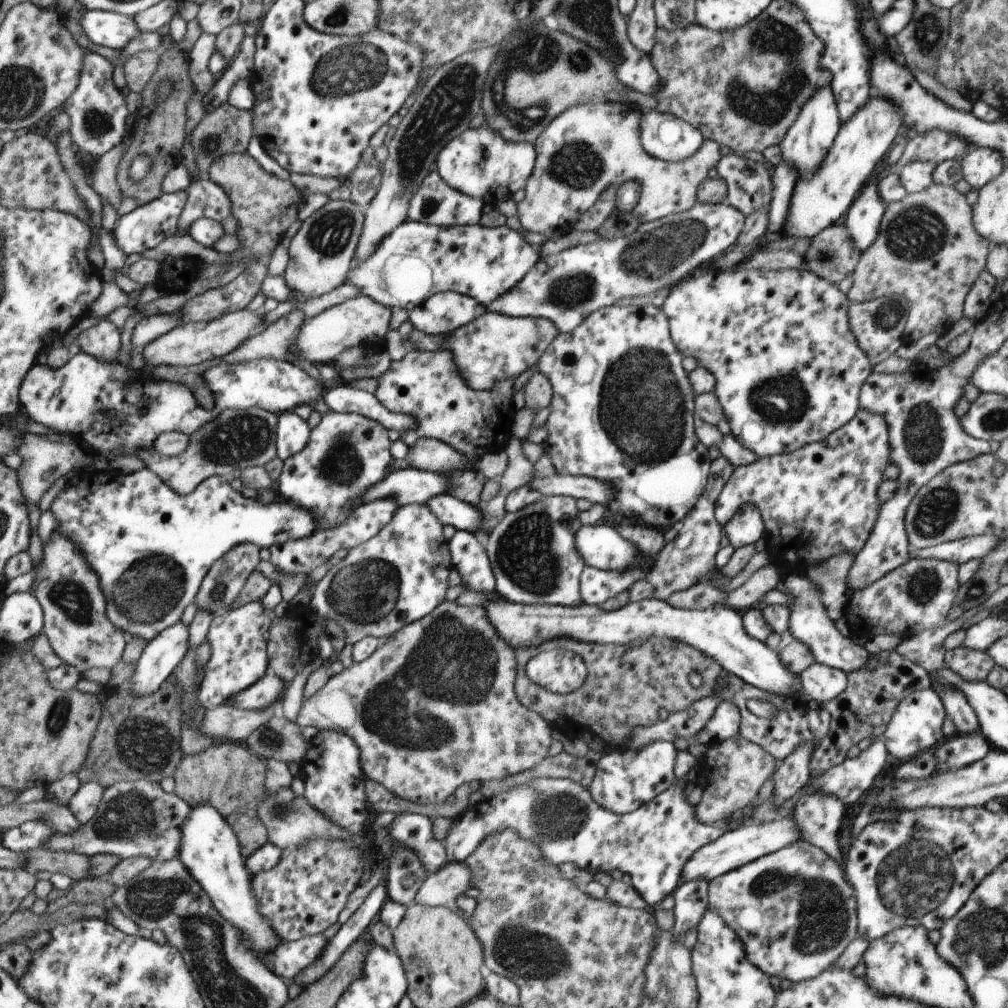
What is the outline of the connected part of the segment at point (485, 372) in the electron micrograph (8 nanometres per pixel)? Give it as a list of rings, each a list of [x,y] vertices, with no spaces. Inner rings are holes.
[[[487,312],[474,322],[442,336],[432,336],[414,329],[409,334],[408,347],[426,352],[450,350],[460,376],[470,388],[477,391],[492,390],[496,383],[508,378],[515,381],[522,372],[534,366],[558,333],[560,330],[551,320]]]

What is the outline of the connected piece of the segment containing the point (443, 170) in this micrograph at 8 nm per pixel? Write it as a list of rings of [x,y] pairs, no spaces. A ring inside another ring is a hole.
[[[486,124],[470,128],[449,141],[438,153],[436,168],[450,188],[462,194],[480,198],[496,208],[498,202],[511,197],[512,192],[525,188],[536,162],[535,144],[504,140]]]

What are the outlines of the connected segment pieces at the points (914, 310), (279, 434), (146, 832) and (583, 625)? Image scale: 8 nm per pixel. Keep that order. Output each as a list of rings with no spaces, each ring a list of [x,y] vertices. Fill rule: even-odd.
[[[933,182],[924,190],[917,193],[907,193],[900,202],[890,202],[890,204],[887,205],[876,240],[872,242],[872,246],[868,246],[868,248],[866,248],[866,250],[862,253],[860,260],[856,263],[855,269],[850,272],[853,284],[847,294],[847,297],[851,302],[863,303],[888,295],[903,296],[908,299],[909,302],[908,320],[905,326],[905,334],[908,338],[910,338],[910,340],[913,340],[912,342],[916,342],[920,340],[920,338],[931,333],[943,335],[945,331],[954,324],[954,322],[957,322],[963,317],[966,296],[968,296],[970,288],[972,288],[972,284],[978,280],[980,272],[985,269],[989,248],[990,243],[988,240],[986,240],[986,238],[982,238],[982,236],[976,232],[976,228],[974,228],[973,208],[971,208],[970,204],[966,201],[966,195],[960,194],[960,192],[956,190],[955,186],[944,186]]]
[[[295,411],[279,414],[276,429],[277,457],[288,460],[290,456],[298,454],[308,444],[310,431],[307,421],[302,420]]]
[[[144,779],[120,781],[105,787],[94,819],[70,834],[57,833],[40,848],[50,852],[77,852],[88,857],[114,855],[125,859],[146,856],[156,862],[176,859],[182,850],[182,826],[190,818],[191,808],[176,794],[164,792],[157,782]]]
[[[497,596],[495,600],[490,600],[484,605],[484,612],[488,616],[488,620],[492,623],[492,628],[496,628],[496,636],[500,636],[500,640],[504,640],[512,650],[518,648],[536,648],[549,640],[560,640],[560,638],[570,638],[570,640],[578,640],[578,642],[588,642],[588,644],[615,644],[627,645],[635,641],[646,641],[648,638],[662,637],[680,640],[694,648],[711,656],[718,664],[721,665],[724,672],[735,674],[750,686],[755,686],[761,691],[774,696],[792,696],[796,690],[802,691],[800,686],[800,678],[796,674],[792,674],[788,668],[784,668],[784,664],[780,662],[778,653],[772,650],[765,642],[760,642],[751,636],[748,636],[744,630],[742,613],[725,605],[714,605],[707,607],[706,610],[680,610],[668,606],[663,600],[646,599],[638,602],[629,602],[622,608],[605,611],[601,607],[590,606],[586,603],[575,607],[566,605],[550,605],[550,604],[520,604],[502,600],[501,596]]]

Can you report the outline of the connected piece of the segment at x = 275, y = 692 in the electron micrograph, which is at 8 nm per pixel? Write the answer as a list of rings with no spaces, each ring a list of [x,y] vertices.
[[[268,673],[246,691],[239,692],[228,703],[240,710],[260,712],[280,700],[280,696],[284,696],[284,680],[281,676]]]

